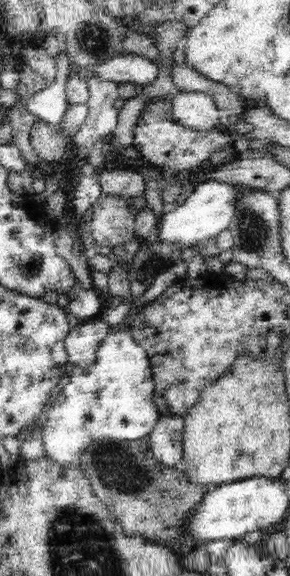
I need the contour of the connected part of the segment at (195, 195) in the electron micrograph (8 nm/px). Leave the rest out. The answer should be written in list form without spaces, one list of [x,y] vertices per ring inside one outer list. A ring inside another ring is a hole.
[[[203,181],[196,185],[184,204],[176,207],[176,210],[167,212],[162,216],[162,228],[160,228],[160,244],[172,242],[174,246],[180,244],[182,250],[194,246],[200,240],[208,240],[218,236],[219,232],[228,229],[236,212],[236,202],[240,196],[238,185],[218,181]]]

